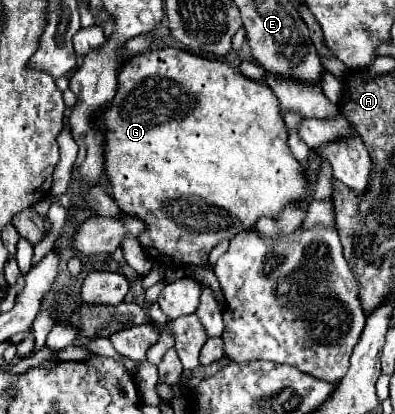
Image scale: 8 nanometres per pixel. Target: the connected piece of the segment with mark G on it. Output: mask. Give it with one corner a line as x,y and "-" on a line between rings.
166,47
166,49
148,49
144,53
138,53
134,57
128,57
120,71
118,71
118,89
112,99
112,103
96,117
96,123
100,127
106,127
106,149
104,149
104,171
112,187
112,197
116,205
140,219
146,229
140,233
140,245
142,249
156,261
156,263
168,263
168,265
198,265
202,263
204,255
210,253
210,249
222,241
222,239
232,239
238,231
252,229
254,223
260,217
276,217
280,209
286,203
296,203
296,199
304,199
308,193
308,185
304,183
304,167
294,159
288,147
288,133
286,125
278,107
278,99
272,93
272,89
266,83
252,81
244,77
240,71
234,71
228,63
216,61
216,59
204,59
190,55
188,51

